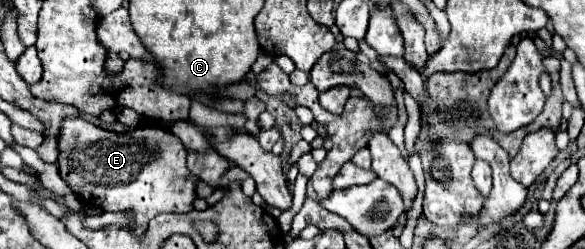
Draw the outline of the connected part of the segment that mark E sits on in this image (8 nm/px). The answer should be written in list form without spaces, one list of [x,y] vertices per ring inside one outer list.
[[[80,116],[62,120],[58,132],[58,170],[62,180],[82,200],[100,206],[104,212],[130,212],[136,226],[162,212],[190,212],[196,198],[194,186],[200,182],[186,168],[184,144],[170,130],[146,124],[116,134]]]

